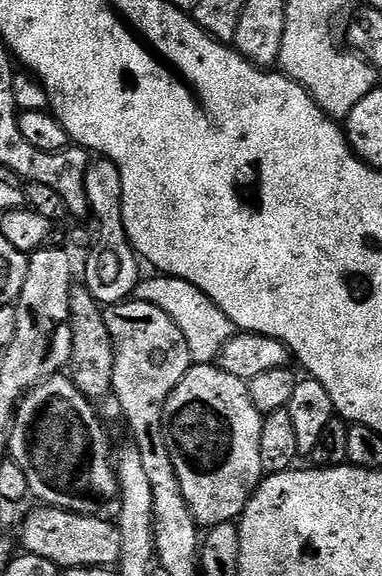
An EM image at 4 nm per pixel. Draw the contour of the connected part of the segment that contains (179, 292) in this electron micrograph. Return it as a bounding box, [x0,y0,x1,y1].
[133,275,233,362]

